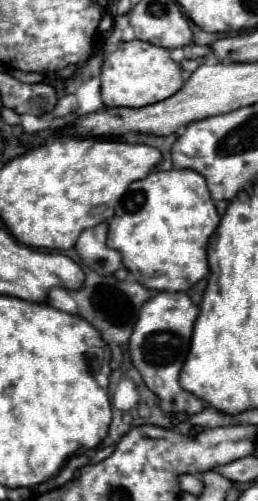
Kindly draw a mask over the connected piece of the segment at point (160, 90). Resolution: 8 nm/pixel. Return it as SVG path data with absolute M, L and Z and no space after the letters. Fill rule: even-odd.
M131 40L121 42L115 52L103 56L97 53L85 65L79 68L71 78L68 79L65 88L75 95L79 86L91 78L99 78L101 88L101 102L107 108L143 108L155 102L161 102L175 92L181 90L185 84L185 74L177 62L171 60L169 50L157 48L143 40Z

